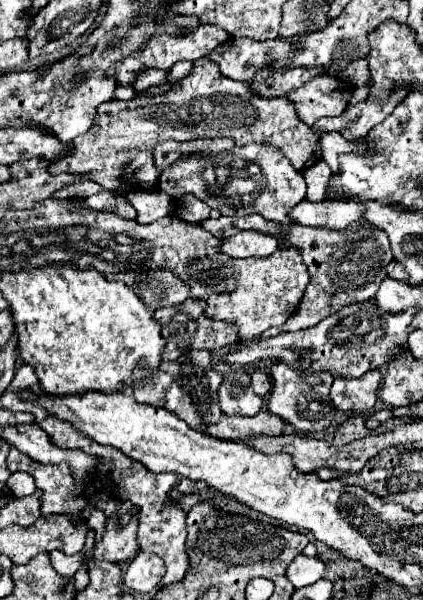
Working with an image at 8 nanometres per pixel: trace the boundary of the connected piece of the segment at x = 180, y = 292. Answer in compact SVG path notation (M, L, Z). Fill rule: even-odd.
M168 269L144 273L106 273L104 277L108 281L124 281L124 285L128 285L150 311L180 305L188 299L188 287Z

